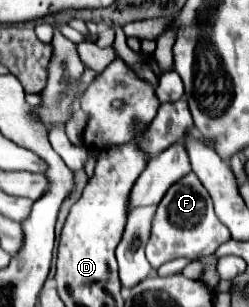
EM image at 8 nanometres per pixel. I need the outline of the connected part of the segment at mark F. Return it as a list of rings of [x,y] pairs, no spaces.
[[[189,173],[181,181],[177,181],[159,203],[157,213],[153,217],[151,237],[147,241],[145,255],[153,271],[157,271],[163,263],[171,259],[179,259],[179,257],[199,259],[199,257],[211,255],[225,241],[229,241],[229,229],[213,213],[211,197],[207,195],[197,175]]]

